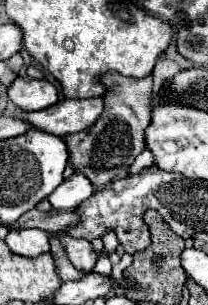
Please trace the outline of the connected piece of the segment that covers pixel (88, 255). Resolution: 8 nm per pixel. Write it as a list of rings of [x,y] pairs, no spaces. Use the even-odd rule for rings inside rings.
[[[60,233],[60,241],[66,247],[66,255],[68,255],[70,263],[76,269],[80,269],[80,271],[90,273],[92,267],[94,267],[94,263],[96,263],[96,259],[98,259],[98,253],[92,249],[90,241],[76,239],[76,237],[68,235],[68,233],[64,233],[64,235]]]

